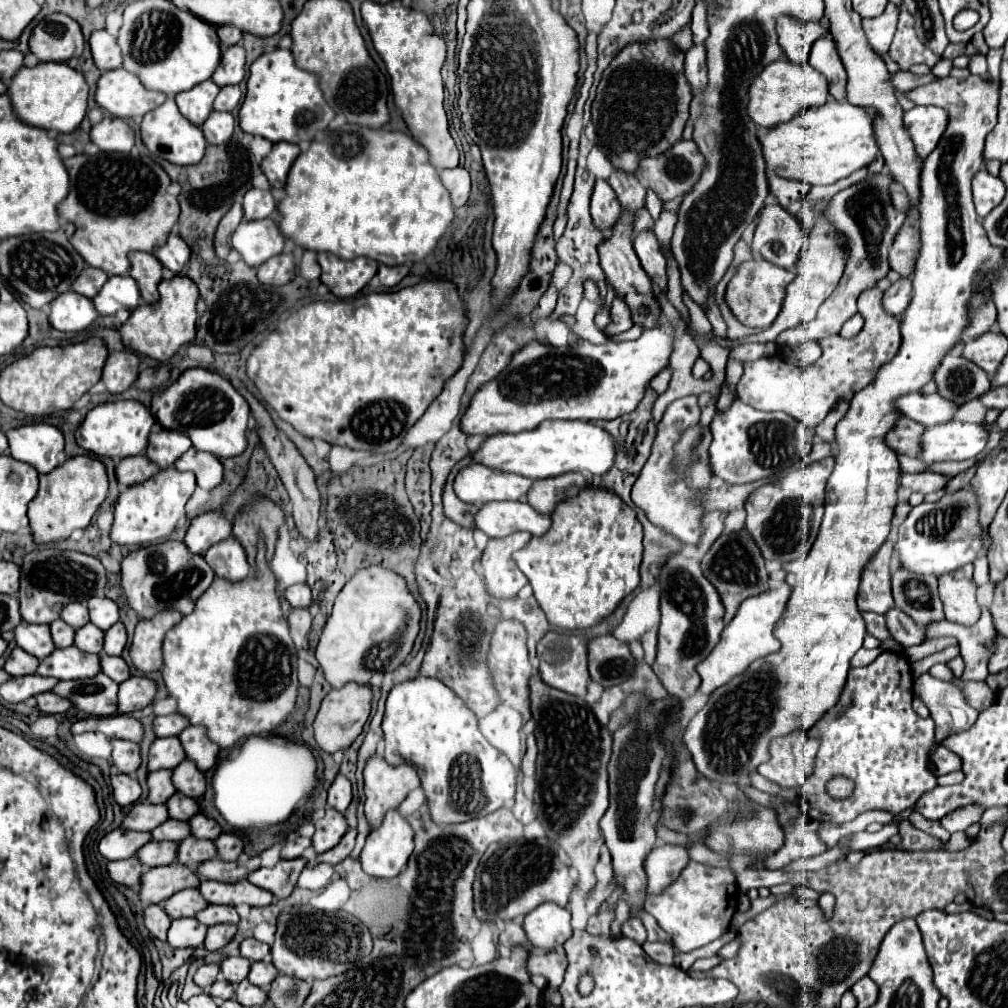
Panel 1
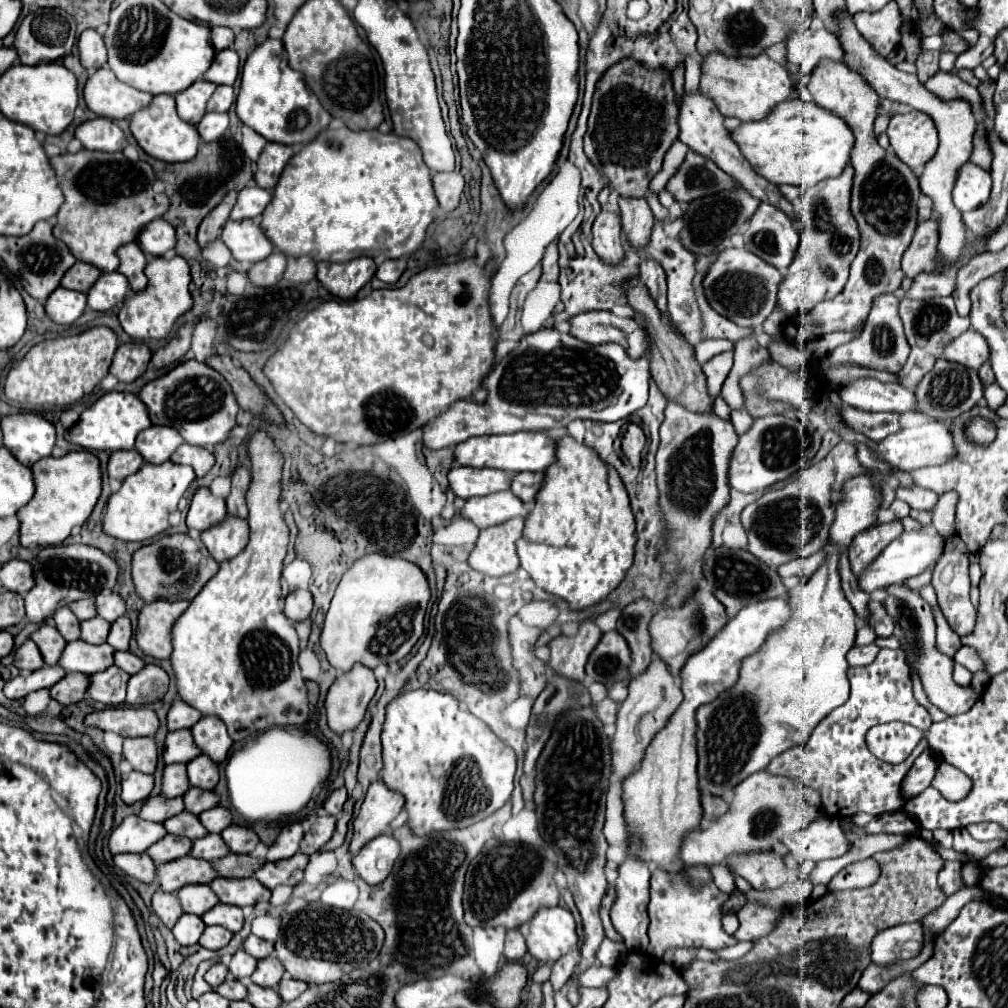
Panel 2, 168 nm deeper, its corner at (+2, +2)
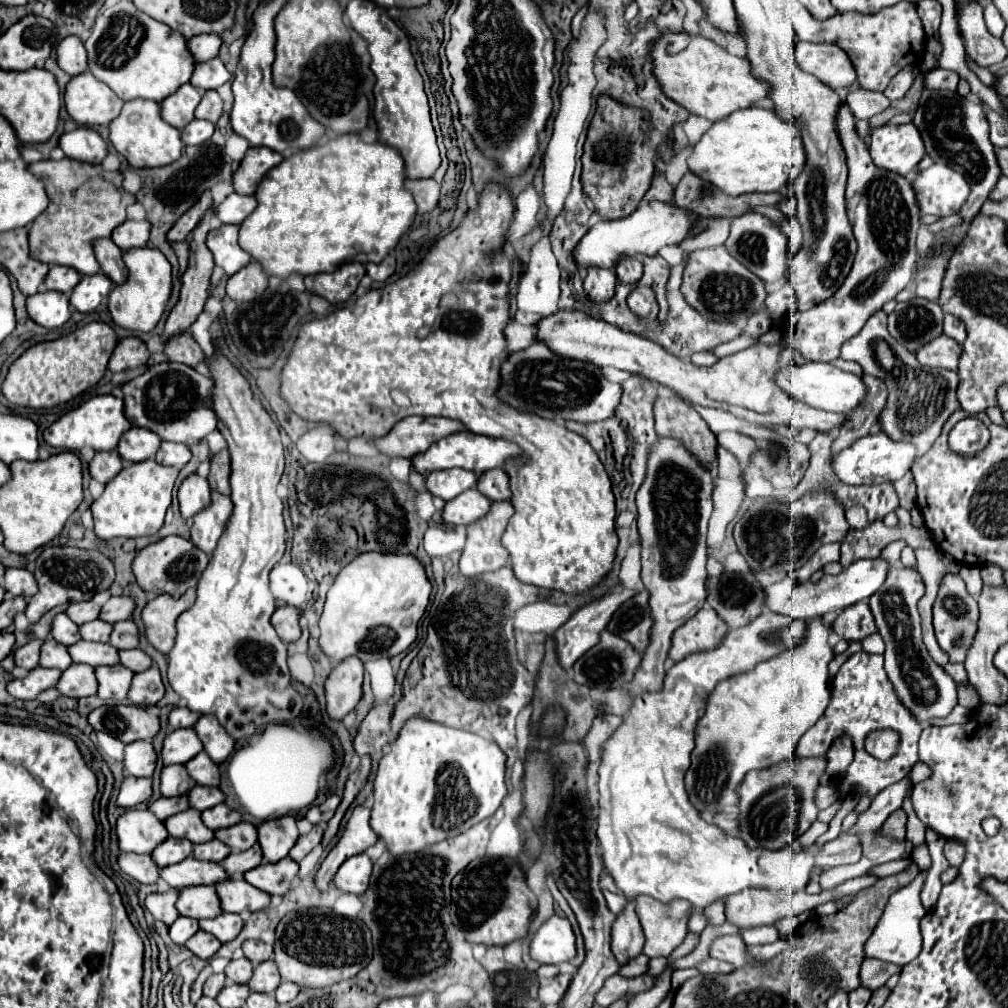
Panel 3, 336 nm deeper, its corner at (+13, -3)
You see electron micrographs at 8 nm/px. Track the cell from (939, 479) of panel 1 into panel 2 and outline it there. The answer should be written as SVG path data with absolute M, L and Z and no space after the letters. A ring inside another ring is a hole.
M898 487L896 497L906 501L912 509L930 511L930 513L934 511L934 505L938 501L938 495L932 493L930 489L924 489L924 487Z

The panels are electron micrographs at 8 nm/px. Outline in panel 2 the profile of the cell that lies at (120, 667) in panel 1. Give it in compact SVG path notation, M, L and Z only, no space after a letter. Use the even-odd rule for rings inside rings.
M116 651L116 653L114 653L114 659L116 659L116 665L118 665L120 669L124 669L126 673L130 673L130 675L138 673L138 671L146 665L142 657L138 657L138 655L130 653L130 651Z

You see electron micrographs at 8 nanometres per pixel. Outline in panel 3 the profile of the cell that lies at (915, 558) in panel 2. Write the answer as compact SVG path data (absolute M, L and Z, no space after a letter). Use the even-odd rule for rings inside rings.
M879 556L879 558L871 558L871 560L857 560L849 568L845 568L841 574L823 576L815 584L813 582L799 584L799 582L791 580L791 576L785 576L783 580L765 588L765 594L767 594L765 606L773 612L791 616L793 620L807 620L813 616L823 616L827 612L833 612L835 608L847 608L865 598L871 598L885 584L887 572L889 572L889 562Z

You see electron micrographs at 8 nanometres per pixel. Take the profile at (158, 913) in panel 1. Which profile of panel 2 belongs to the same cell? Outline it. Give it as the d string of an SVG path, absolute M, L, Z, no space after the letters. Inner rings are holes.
M156 891L152 895L152 909L170 929L176 925L176 921L184 913L182 905L180 905L180 899L174 893L164 893L164 891Z

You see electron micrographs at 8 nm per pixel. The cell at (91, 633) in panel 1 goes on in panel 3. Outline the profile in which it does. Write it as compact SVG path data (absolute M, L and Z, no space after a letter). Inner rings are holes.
M99 620L85 622L85 624L79 626L79 634L81 634L81 638L83 638L83 640L89 640L89 642L107 642L111 630L113 630L111 624L107 624L107 622L99 622Z

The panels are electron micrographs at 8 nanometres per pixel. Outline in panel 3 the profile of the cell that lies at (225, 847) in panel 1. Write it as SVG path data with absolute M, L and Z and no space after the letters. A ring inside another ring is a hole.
M239 822L231 828L217 830L215 838L227 844L233 852L243 852L243 850L249 850L257 842L257 828L249 822Z

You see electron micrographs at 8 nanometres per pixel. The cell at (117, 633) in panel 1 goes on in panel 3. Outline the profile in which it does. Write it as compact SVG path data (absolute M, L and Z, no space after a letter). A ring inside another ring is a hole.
M121 620L117 624L113 624L113 632L109 638L109 644L115 646L117 650L129 650L129 648L137 648L139 644L139 632L133 620Z

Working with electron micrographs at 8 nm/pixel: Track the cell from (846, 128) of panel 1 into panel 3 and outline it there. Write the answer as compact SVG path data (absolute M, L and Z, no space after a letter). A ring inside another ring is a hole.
M769 97L729 118L715 122L695 144L687 158L689 170L705 176L727 194L745 192L779 192L789 186L805 168L805 144L799 126L783 120L774 110Z

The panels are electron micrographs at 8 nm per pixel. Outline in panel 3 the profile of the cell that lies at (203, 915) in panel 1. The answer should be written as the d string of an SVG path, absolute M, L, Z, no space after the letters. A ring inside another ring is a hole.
M219 914L209 920L199 920L199 928L217 936L219 942L229 942L241 932L243 920L239 914Z

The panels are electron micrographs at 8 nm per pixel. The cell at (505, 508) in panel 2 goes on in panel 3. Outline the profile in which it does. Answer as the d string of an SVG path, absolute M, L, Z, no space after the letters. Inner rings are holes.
M467 490L465 494L459 494L457 498L449 500L443 510L443 520L447 524L461 524L469 526L483 518L491 508L491 500L481 494L479 490Z

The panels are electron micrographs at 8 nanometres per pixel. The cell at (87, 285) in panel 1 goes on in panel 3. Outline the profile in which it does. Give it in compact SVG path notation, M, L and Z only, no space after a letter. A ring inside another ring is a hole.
M51 266L47 278L45 278L45 288L47 290L57 290L63 294L69 294L81 280L81 274L73 268L67 266Z

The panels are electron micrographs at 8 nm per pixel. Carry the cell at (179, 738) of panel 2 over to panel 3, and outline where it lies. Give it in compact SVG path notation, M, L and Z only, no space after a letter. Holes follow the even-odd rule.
M181 728L181 730L173 730L171 734L167 734L167 738L163 742L163 750L161 750L161 760L165 766L185 764L193 756L197 756L201 750L203 750L203 744L197 738L195 730Z

